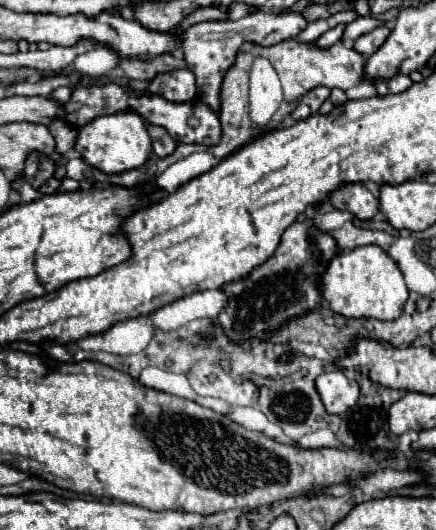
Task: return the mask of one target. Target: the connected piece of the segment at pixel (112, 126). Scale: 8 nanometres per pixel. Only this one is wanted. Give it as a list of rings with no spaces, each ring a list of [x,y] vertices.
[[[112,114],[112,116],[100,116],[86,126],[80,128],[74,150],[94,168],[106,172],[106,174],[116,174],[124,170],[132,170],[136,166],[142,166],[150,152],[152,152],[152,142],[146,132],[144,120],[138,114]]]

